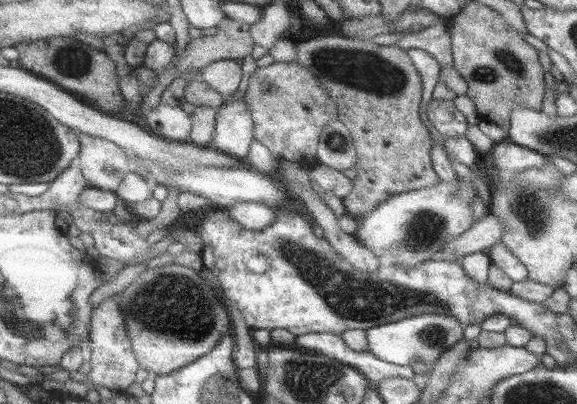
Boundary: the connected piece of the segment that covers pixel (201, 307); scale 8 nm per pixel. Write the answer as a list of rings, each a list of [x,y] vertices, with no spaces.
[[[170,263],[143,271],[120,294],[140,365],[154,376],[165,376],[211,352],[220,338],[232,330],[226,304],[215,294],[211,281],[187,266]]]

